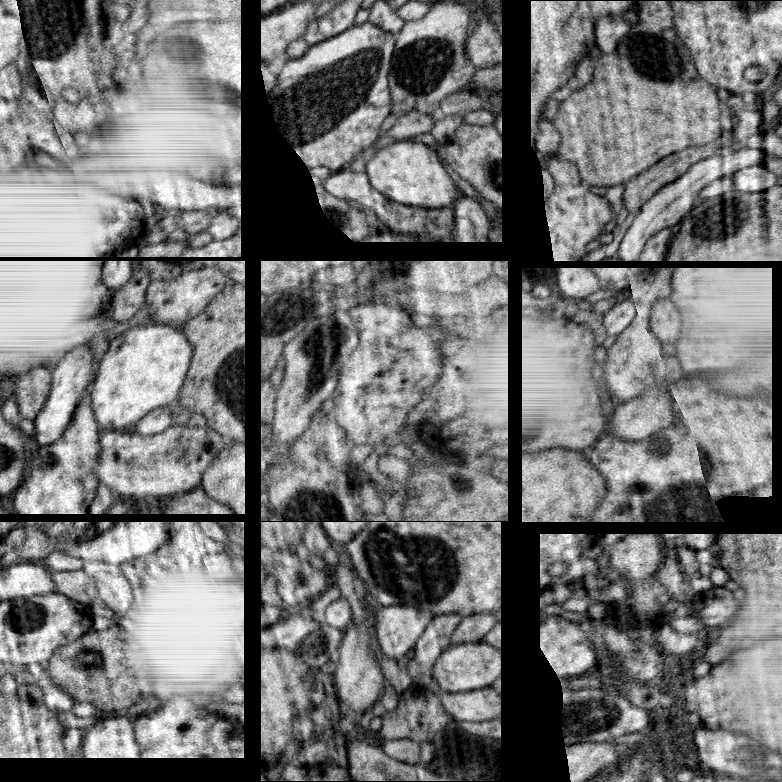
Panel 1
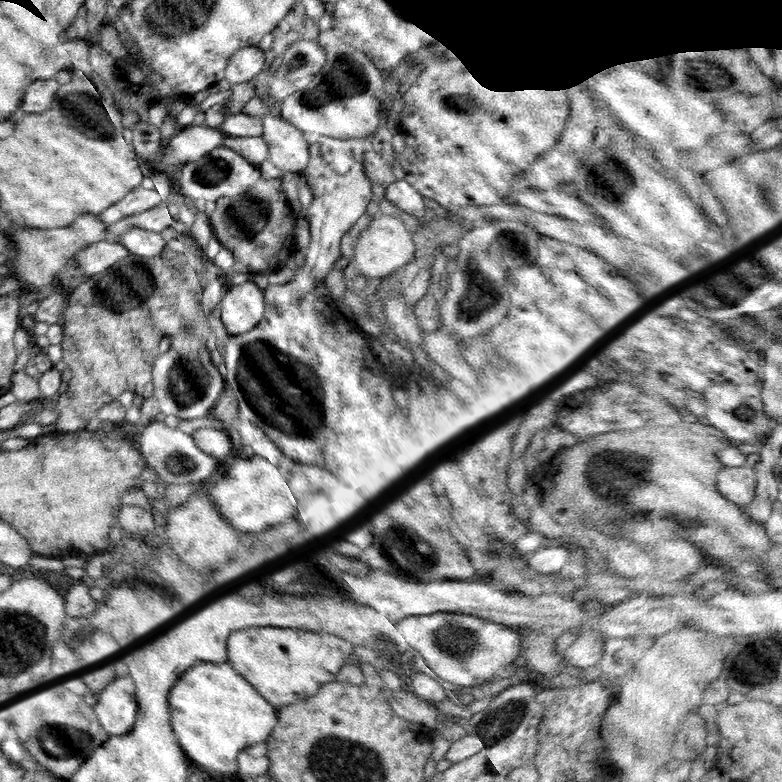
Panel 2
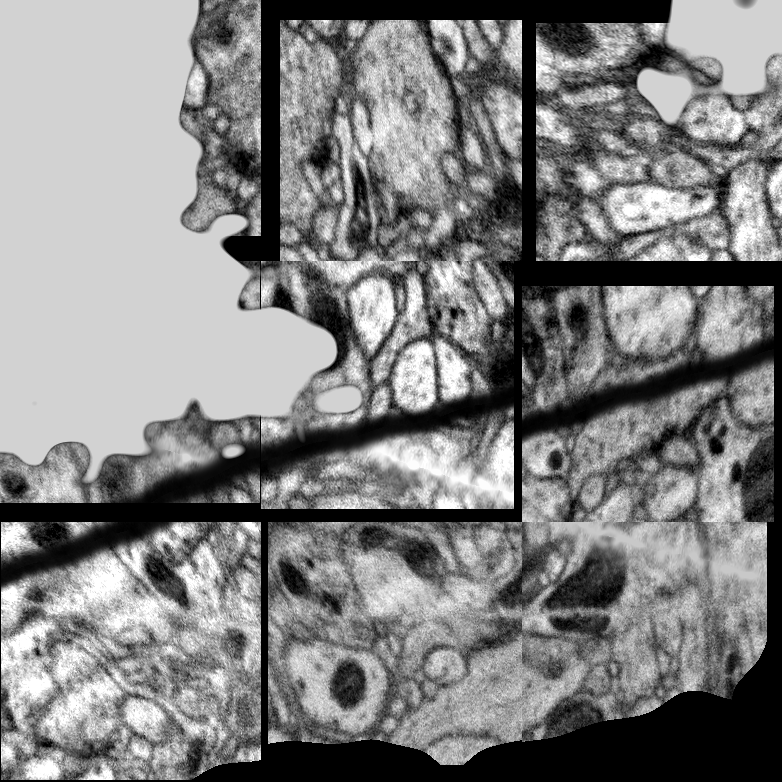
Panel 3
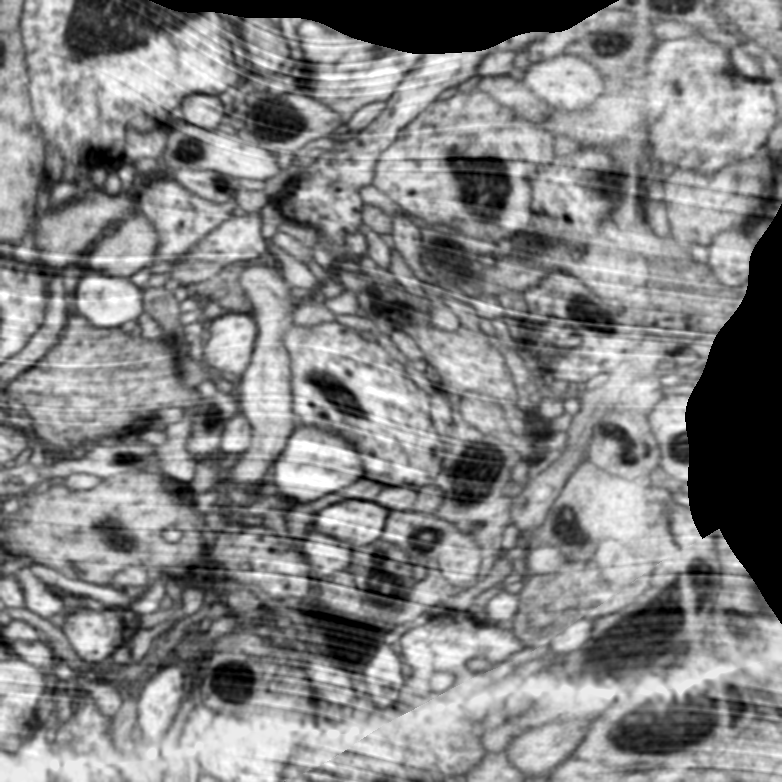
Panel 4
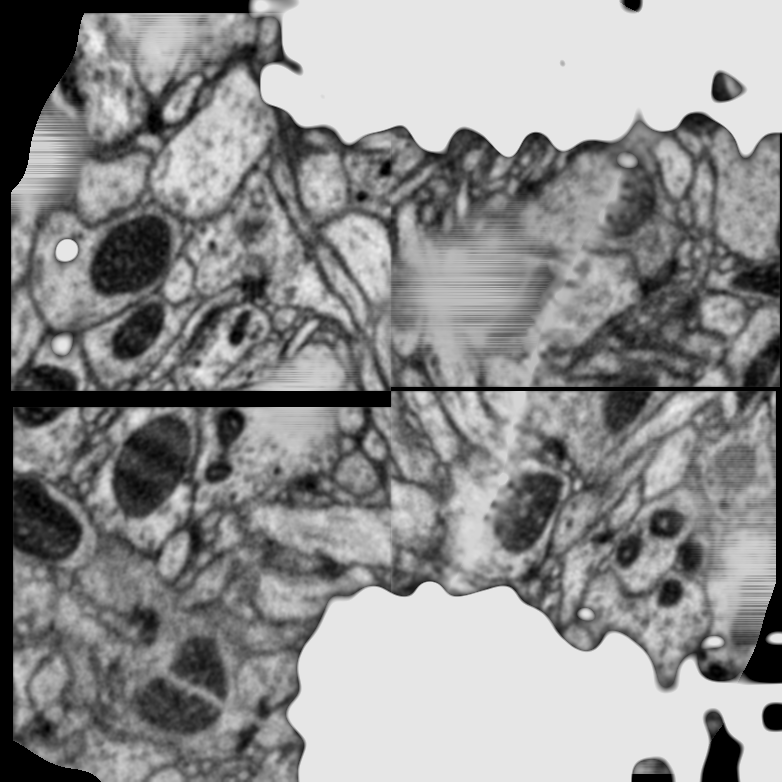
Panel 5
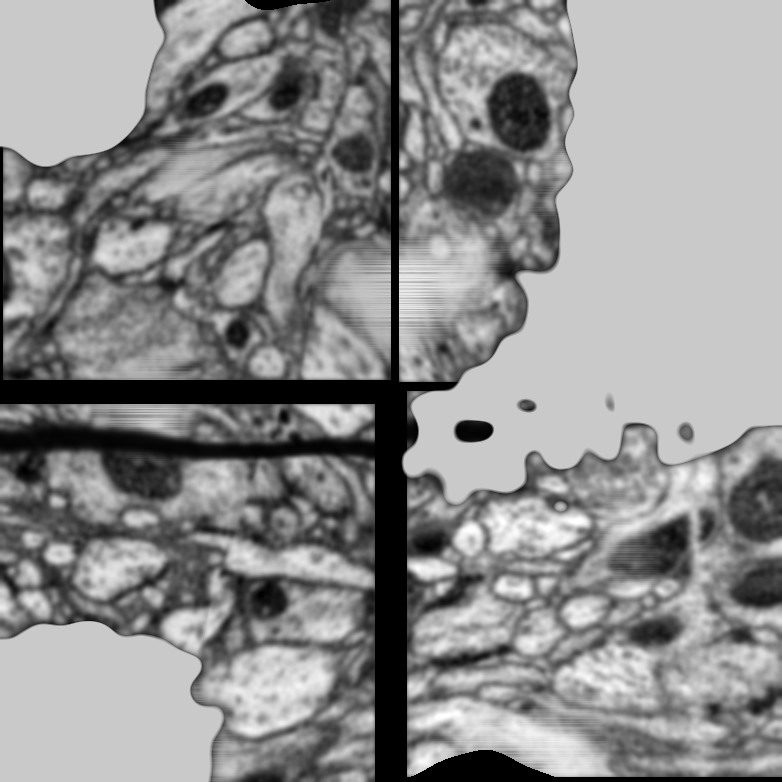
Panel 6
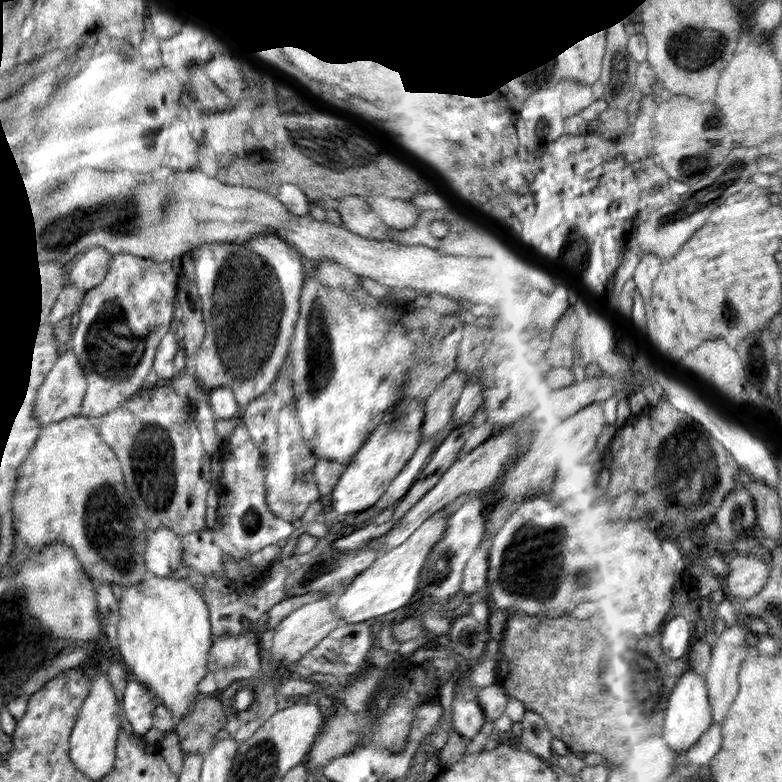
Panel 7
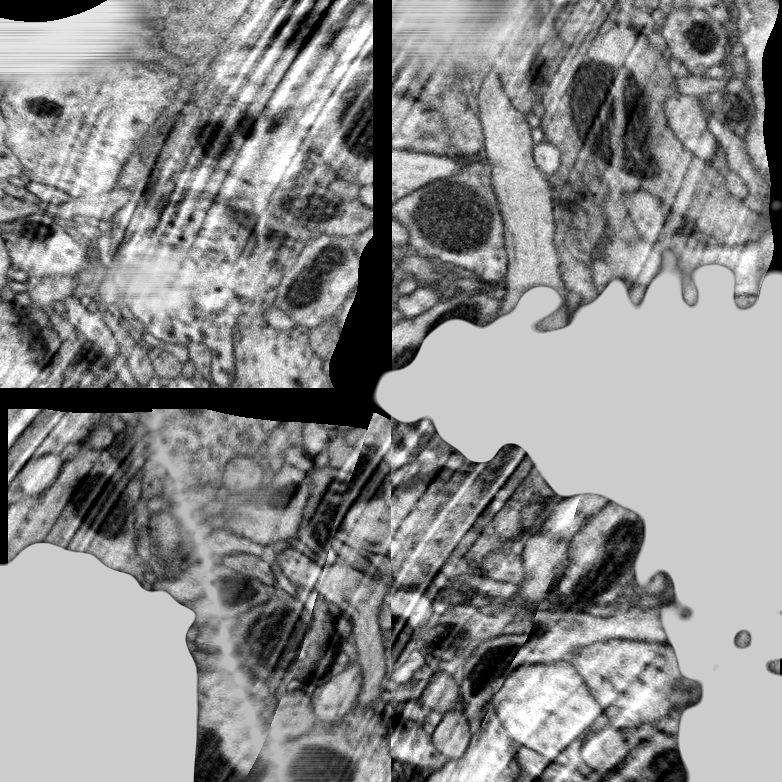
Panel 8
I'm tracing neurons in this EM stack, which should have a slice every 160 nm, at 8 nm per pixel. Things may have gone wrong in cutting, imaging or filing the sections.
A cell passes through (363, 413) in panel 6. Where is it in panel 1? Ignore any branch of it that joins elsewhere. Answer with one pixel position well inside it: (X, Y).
(396, 630)

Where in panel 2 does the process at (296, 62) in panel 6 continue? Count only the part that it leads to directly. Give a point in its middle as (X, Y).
(195, 142)

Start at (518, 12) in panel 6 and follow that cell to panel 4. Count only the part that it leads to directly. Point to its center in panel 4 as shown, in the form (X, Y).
(505, 91)

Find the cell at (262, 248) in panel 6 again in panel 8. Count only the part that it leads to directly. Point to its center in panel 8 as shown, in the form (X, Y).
(289, 716)

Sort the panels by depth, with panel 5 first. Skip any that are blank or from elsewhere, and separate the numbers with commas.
5, 7, 8, 2, 1, 3, 4, 6

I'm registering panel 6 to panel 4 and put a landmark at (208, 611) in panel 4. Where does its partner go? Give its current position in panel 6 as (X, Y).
(253, 526)

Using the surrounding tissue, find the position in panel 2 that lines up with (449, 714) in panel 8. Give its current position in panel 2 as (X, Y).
(107, 687)

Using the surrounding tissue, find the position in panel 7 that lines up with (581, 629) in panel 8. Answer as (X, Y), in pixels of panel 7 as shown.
(250, 595)

